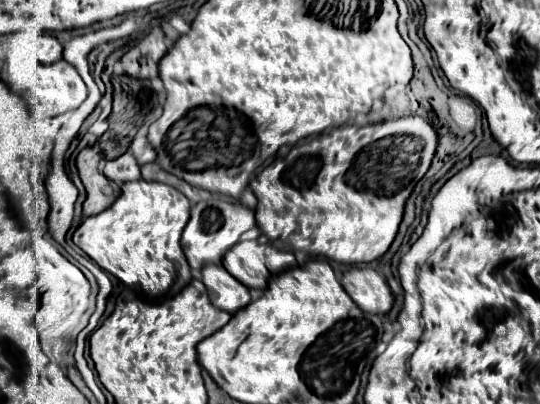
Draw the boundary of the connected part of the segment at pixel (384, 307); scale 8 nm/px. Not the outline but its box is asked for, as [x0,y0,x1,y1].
[342,269,392,315]

